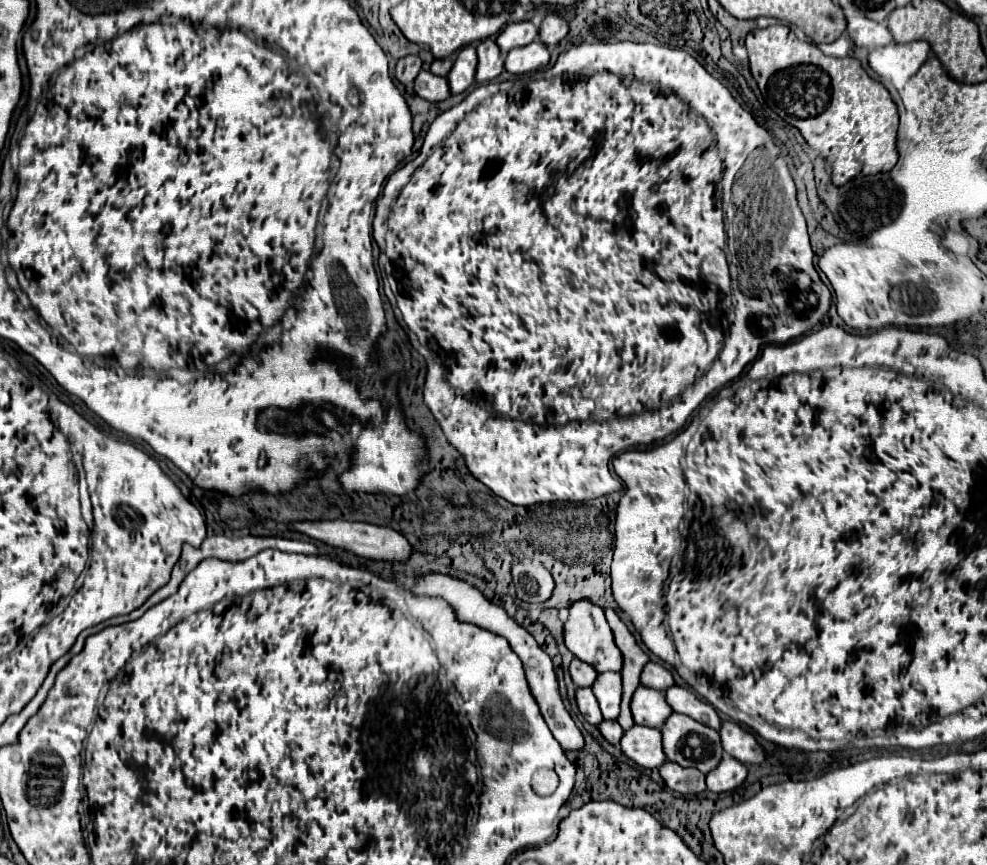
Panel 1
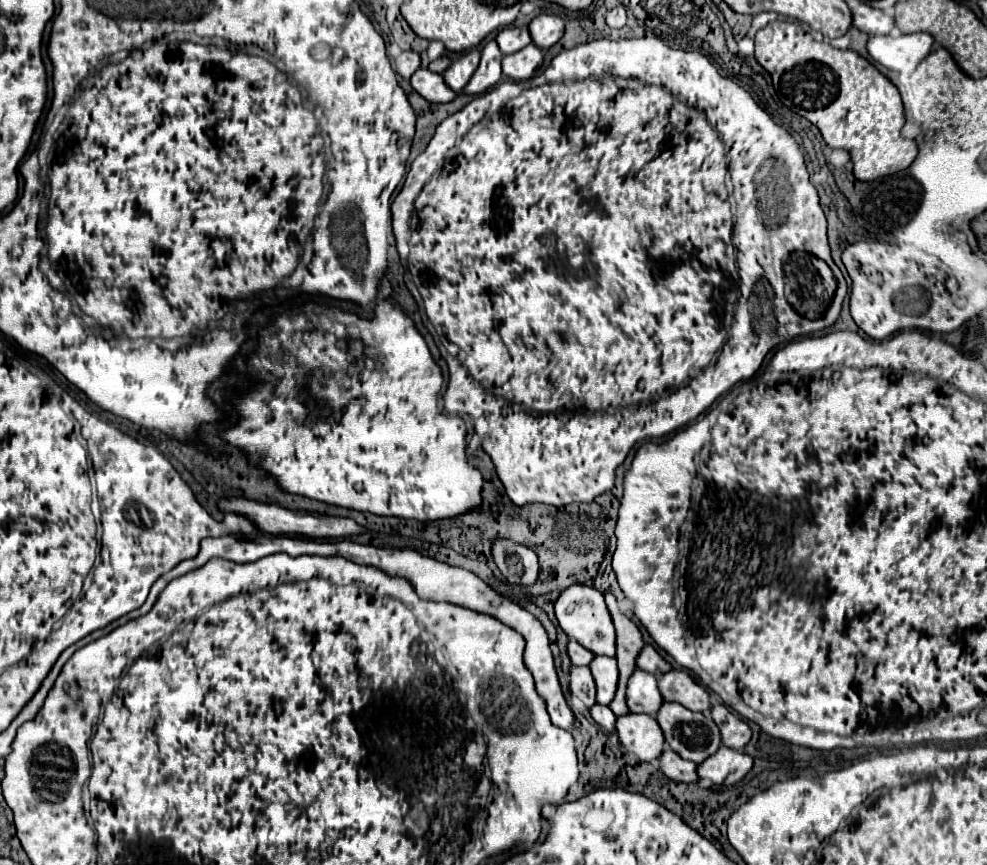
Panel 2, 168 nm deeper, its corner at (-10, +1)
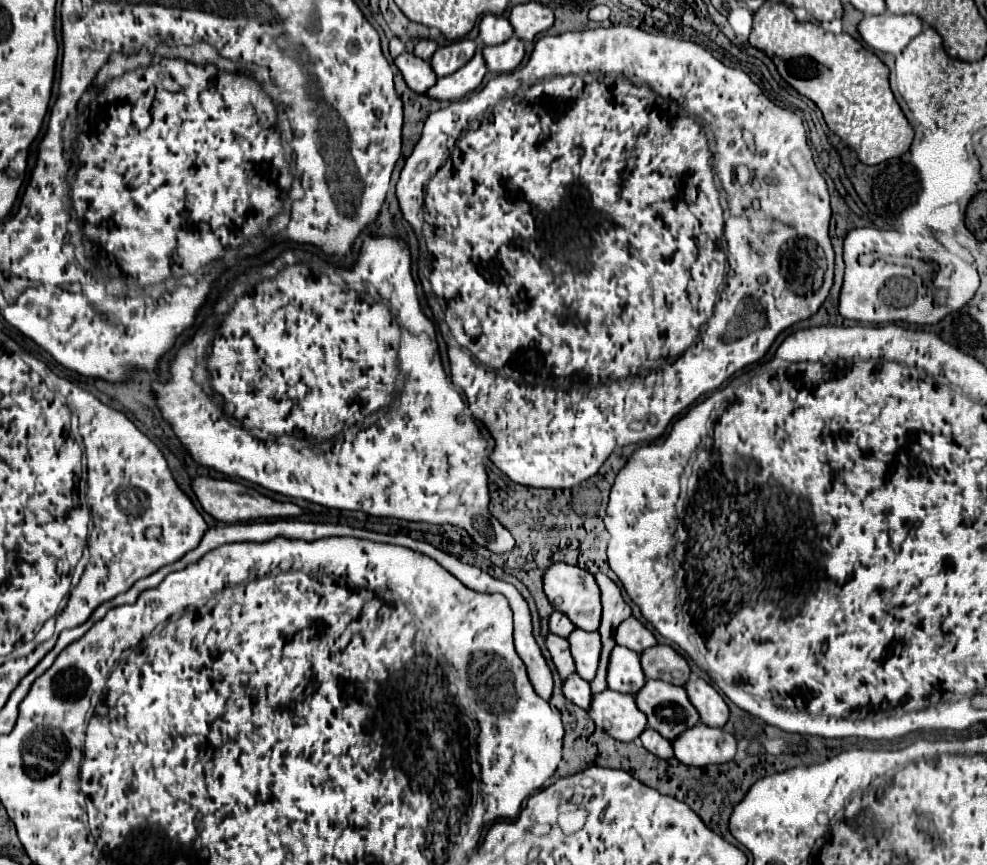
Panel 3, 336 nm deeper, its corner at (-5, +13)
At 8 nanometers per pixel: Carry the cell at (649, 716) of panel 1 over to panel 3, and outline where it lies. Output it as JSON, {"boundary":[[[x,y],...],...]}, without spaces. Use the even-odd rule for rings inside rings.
{"boundary":[[[616,646],[610,656],[610,668],[608,668],[608,688],[614,692],[624,694],[638,694],[642,690],[646,676],[642,674],[642,666],[638,662],[638,654],[632,650],[626,650],[624,646]]]}

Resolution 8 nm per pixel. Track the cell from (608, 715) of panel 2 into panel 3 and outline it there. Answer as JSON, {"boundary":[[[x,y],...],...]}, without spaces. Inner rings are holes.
{"boundary":[[[578,674],[570,676],[566,682],[564,682],[564,696],[568,700],[572,700],[576,706],[588,710],[590,708],[590,698],[592,698],[592,692],[590,692],[590,684],[582,678],[578,678]]]}

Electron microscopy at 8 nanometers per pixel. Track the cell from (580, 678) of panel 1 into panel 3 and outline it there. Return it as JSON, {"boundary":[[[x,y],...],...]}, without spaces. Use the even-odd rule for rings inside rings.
{"boundary":[[[554,610],[552,616],[550,616],[550,632],[558,634],[562,638],[568,638],[570,630],[574,630],[574,624],[568,620],[568,616],[558,612],[558,610]]]}

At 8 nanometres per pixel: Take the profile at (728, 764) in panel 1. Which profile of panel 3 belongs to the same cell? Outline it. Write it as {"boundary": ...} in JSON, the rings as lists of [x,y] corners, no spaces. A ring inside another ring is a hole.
{"boundary":[[[698,724],[684,734],[680,734],[674,742],[674,756],[686,764],[696,768],[706,768],[712,764],[732,762],[736,756],[736,738],[722,728],[708,728]]]}

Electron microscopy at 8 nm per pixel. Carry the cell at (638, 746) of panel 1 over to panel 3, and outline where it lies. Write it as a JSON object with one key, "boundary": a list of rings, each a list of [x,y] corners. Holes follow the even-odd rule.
{"boundary":[[[614,690],[594,694],[588,712],[596,722],[596,728],[608,732],[620,742],[636,740],[648,726],[646,716],[642,714],[642,710],[638,710],[638,704],[634,702],[634,696]]]}

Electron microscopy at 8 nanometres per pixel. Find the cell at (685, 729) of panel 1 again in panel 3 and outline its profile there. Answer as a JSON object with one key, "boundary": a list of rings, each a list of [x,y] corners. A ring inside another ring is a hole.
{"boundary":[[[646,680],[646,686],[636,696],[638,708],[648,716],[648,726],[660,732],[666,740],[678,738],[682,730],[700,724],[700,714],[694,710],[684,688]]]}

